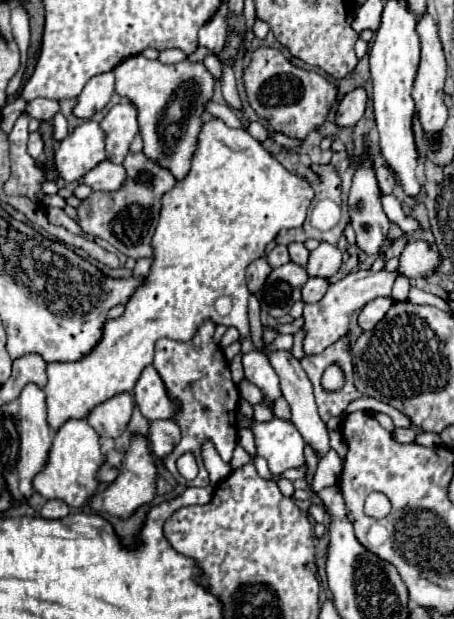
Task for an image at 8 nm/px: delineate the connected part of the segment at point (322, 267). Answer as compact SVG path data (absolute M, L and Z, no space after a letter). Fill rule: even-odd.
M321 242L321 246L311 252L309 262L305 266L309 276L319 278L331 278L333 274L337 274L339 268L341 268L341 252L337 250L337 246L331 246L327 242Z

